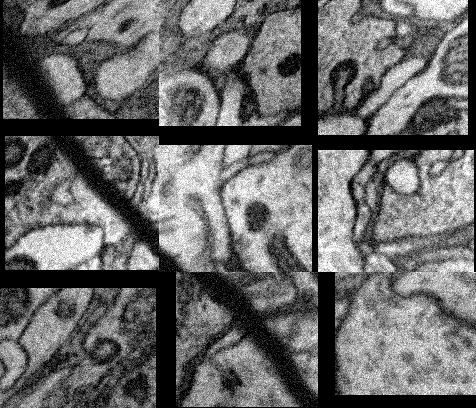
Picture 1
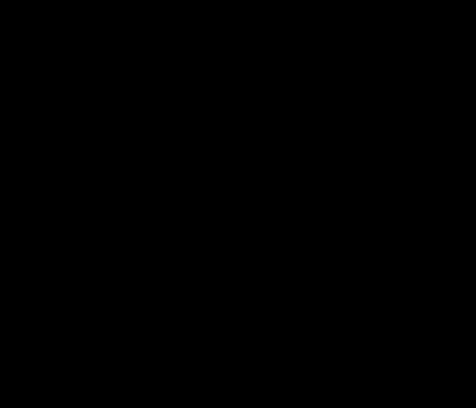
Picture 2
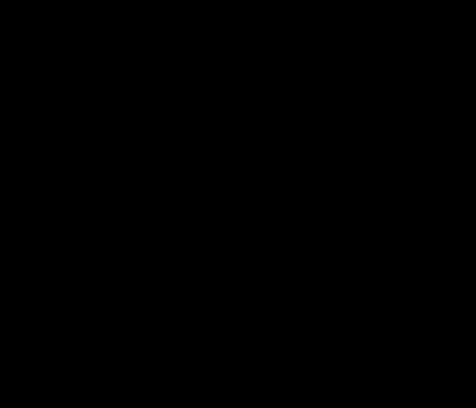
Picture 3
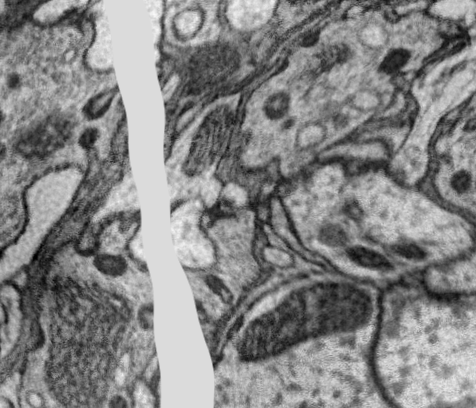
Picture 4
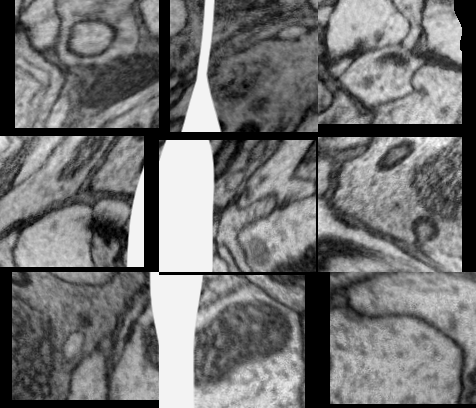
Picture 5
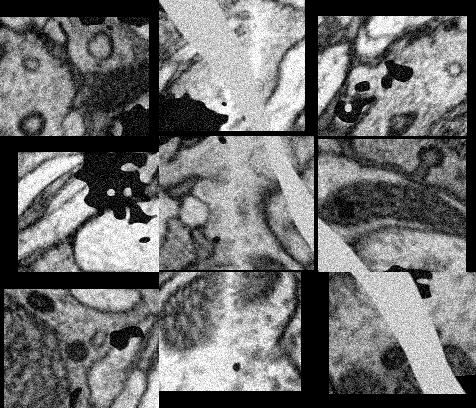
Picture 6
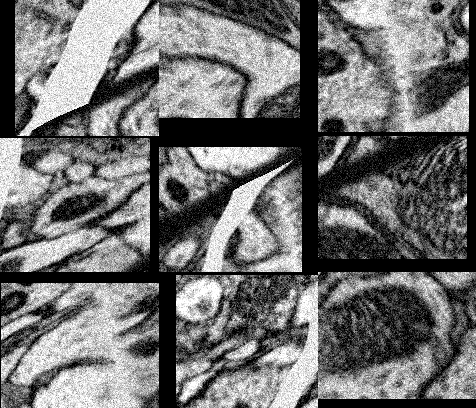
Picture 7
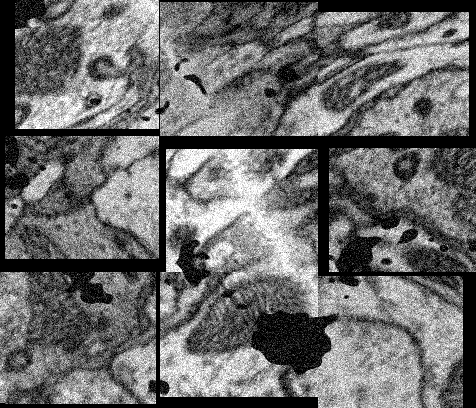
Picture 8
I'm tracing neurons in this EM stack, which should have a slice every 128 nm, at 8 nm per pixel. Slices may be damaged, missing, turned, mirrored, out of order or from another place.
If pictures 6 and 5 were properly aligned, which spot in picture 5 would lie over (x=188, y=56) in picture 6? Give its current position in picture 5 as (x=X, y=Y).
(x=188, y=79)

